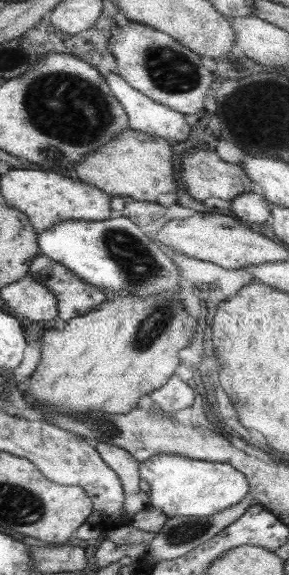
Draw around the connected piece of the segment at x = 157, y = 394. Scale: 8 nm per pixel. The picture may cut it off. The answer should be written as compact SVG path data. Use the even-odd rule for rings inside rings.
M174 373L165 384L157 390L152 390L148 395L161 413L169 415L177 410L190 409L195 400L194 390L189 387L189 382L184 383Z

